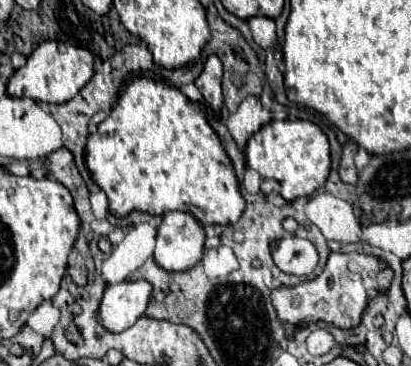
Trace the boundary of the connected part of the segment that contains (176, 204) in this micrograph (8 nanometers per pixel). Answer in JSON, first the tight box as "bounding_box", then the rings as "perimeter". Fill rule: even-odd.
{"bounding_box":[85,77,245,225],"perimeter":[[[139,77],[135,81],[131,81],[127,85],[127,89],[121,93],[117,105],[111,109],[111,113],[105,117],[105,121],[101,121],[97,125],[97,131],[95,133],[89,133],[87,137],[87,145],[85,145],[85,165],[89,167],[89,173],[91,173],[91,179],[93,183],[107,195],[107,201],[109,201],[109,211],[111,215],[115,217],[125,217],[129,215],[131,211],[143,211],[143,213],[149,213],[149,215],[163,215],[163,213],[169,213],[169,211],[185,211],[185,213],[191,213],[199,223],[203,225],[229,225],[229,223],[237,223],[237,219],[241,217],[241,213],[245,211],[245,199],[241,197],[241,191],[239,191],[239,181],[235,177],[235,171],[233,171],[233,165],[229,161],[229,157],[225,155],[223,151],[223,145],[217,137],[217,133],[211,129],[211,125],[207,123],[207,115],[205,115],[205,109],[199,107],[199,103],[191,103],[179,89],[175,87],[169,87],[161,81],[153,81],[153,79],[147,79],[147,77]]]}

